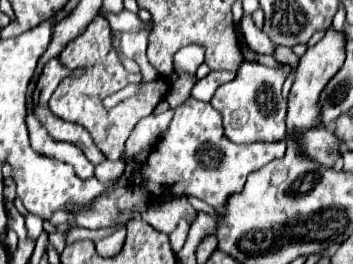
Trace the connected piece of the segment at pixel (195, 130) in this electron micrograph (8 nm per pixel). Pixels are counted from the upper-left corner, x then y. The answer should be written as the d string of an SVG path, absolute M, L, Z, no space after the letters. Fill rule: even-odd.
M188 98L174 110L174 118L164 134L164 142L148 156L148 164L136 172L134 184L146 188L154 198L190 194L204 200L210 206L222 206L228 194L244 188L246 176L260 170L274 158L282 158L286 142L252 142L234 144L224 136L224 128L218 122L216 110L208 102Z

